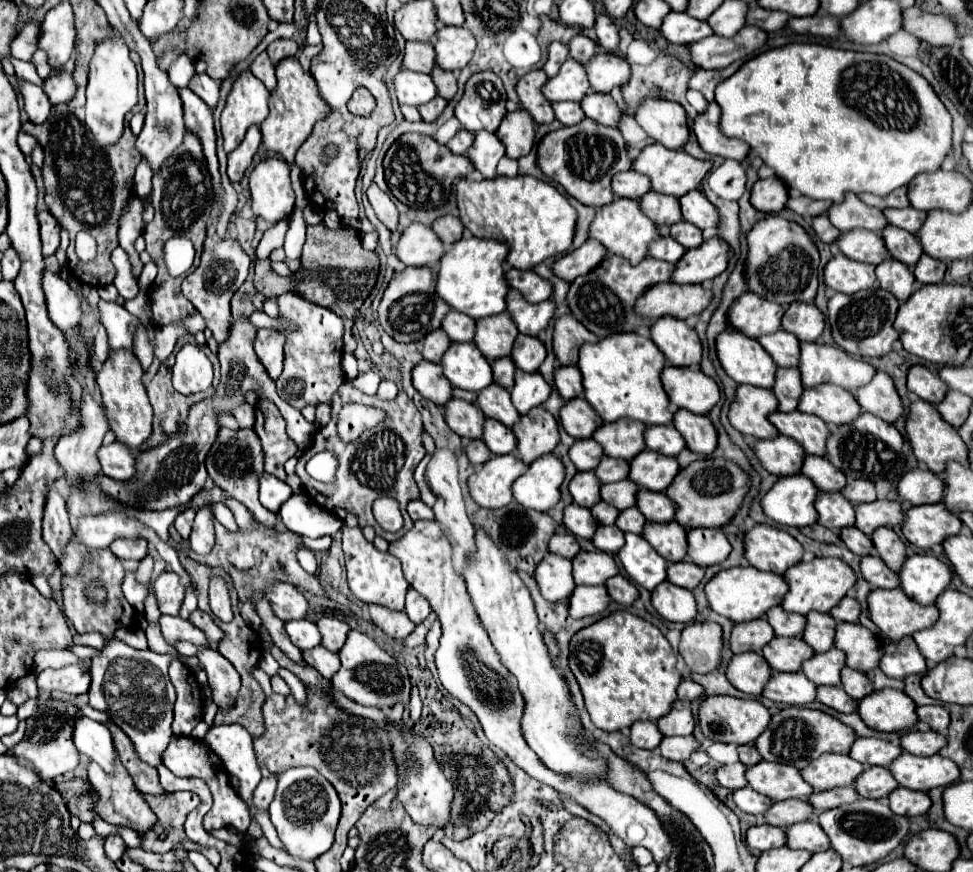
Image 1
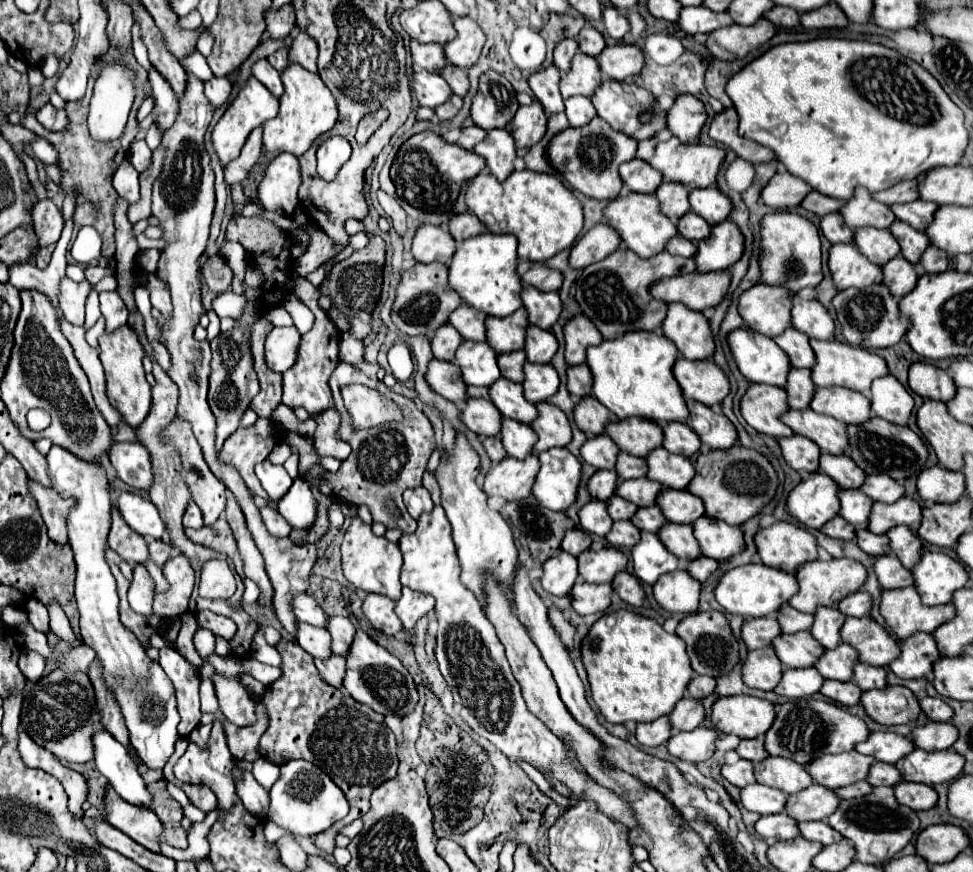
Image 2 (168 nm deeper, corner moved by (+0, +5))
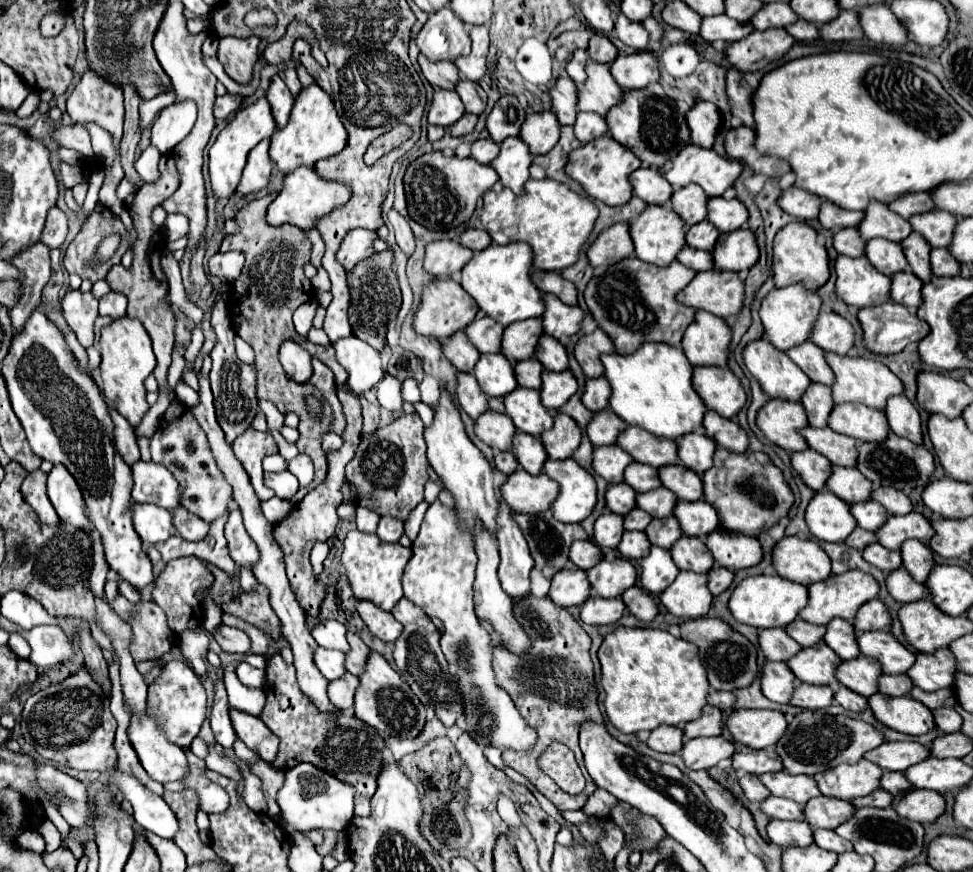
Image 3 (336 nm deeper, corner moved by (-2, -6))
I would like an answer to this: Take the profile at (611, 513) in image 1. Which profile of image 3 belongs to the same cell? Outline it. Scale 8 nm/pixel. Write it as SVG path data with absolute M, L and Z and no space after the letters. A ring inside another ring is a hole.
M633 508L627 516L625 516L625 530L645 530L647 526L649 526L649 522L651 522L653 518L647 514L647 512L643 512L643 510L639 510L639 508Z

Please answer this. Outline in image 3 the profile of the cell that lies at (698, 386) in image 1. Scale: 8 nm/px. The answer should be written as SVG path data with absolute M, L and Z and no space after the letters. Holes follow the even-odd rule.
M697 366L693 368L693 388L703 398L709 410L715 410L723 418L735 416L747 396L739 384L739 380L731 374L729 368L715 366Z

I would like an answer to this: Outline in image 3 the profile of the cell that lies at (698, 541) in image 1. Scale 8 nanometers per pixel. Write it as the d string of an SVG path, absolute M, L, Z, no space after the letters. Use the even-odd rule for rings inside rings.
M723 528L707 534L705 546L709 548L717 566L737 572L741 568L751 568L761 562L763 552L757 538L743 536L737 532L727 532Z

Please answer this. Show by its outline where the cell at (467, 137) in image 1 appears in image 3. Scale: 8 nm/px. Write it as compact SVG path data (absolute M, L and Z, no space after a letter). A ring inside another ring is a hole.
M475 140L471 146L471 158L475 158L481 164L489 164L495 156L499 154L499 144L495 144L493 140Z

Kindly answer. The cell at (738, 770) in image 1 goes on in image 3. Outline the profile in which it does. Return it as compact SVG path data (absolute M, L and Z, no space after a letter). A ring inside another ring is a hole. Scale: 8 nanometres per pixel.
M745 774L739 778L739 784L745 792L745 796L751 800L751 802L763 802L767 796L769 796L769 790L761 784L761 780L755 776L755 774Z

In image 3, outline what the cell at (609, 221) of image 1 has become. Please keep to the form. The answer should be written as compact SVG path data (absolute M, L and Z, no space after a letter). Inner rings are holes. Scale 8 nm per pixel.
M647 206L629 222L637 258L655 266L669 266L685 246L683 220L669 206Z

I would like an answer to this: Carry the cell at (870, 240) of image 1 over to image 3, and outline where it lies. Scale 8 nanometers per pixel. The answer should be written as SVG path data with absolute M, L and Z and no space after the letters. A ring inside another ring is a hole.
M873 238L867 242L865 256L881 274L895 274L907 268L907 260L903 248L897 242L889 242L885 238Z

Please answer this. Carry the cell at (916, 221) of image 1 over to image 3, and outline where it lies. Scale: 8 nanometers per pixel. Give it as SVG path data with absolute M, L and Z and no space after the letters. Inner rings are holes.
M931 210L931 212L911 216L909 224L933 248L943 248L943 246L949 246L951 242L951 236L955 230L955 216L943 210Z

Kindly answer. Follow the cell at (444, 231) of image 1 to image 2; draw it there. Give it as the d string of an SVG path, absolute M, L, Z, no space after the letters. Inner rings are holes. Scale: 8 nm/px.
M461 213L449 221L449 233L457 243L461 243L469 237L485 233L485 225L473 213Z

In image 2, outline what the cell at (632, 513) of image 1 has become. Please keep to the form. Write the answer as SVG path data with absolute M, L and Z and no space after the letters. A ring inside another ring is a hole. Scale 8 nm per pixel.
M657 505L641 507L637 511L637 517L633 517L633 525L637 525L641 531L649 531L649 533L657 533L665 523L667 523L667 519Z

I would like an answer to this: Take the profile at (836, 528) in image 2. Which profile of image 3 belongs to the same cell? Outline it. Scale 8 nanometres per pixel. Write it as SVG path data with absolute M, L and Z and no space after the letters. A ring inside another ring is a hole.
M855 528L849 536L847 536L847 540L845 540L845 544L849 546L849 548L855 548L855 550L859 550L859 552L863 552L869 544L873 544L873 542L877 542L877 536L873 534L873 532L867 532L867 530L863 530L863 528Z

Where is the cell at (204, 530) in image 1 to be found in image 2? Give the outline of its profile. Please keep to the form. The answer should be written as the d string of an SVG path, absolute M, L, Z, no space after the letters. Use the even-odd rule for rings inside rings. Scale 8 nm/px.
M175 417L167 427L165 431L161 433L161 439L163 441L169 441L173 443L173 447L179 451L179 457L181 457L181 477L187 485L187 489L191 491L191 497L193 501L199 505L201 513L203 513L203 519L205 519L205 525L213 525L213 521L219 519L219 515L225 511L225 485L211 473L211 469L207 467L205 459L203 459L203 453L201 453L201 447L193 435L193 429L191 429L191 423L189 421L183 421L179 417Z

